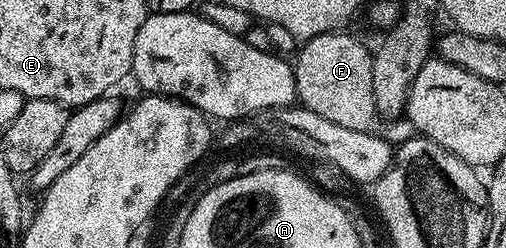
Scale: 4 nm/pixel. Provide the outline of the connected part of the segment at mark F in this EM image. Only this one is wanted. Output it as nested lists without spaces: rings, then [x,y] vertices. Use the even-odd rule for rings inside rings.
[[[347,31],[317,35],[302,42],[293,57],[298,104],[338,126],[361,132],[370,130],[371,124],[377,121],[371,55],[372,50],[350,37]]]

